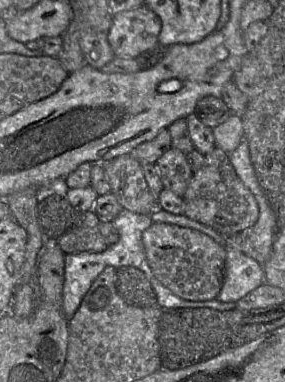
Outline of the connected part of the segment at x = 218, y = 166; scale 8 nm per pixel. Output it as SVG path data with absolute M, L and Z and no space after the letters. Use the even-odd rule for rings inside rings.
M216 147L202 156L203 162L198 168L192 168L191 180L182 196L185 204L183 215L212 228L222 236L237 233L254 225L259 217L258 202L238 177L228 154Z

